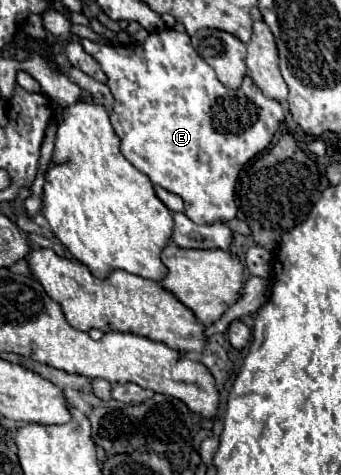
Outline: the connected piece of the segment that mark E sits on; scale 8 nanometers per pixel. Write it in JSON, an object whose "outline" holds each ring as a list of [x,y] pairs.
{"outline":[[[152,32],[142,44],[130,42],[120,46],[106,46],[92,40],[82,40],[82,46],[108,76],[108,88],[116,98],[110,120],[122,140],[120,150],[126,160],[144,172],[154,186],[162,186],[182,196],[186,206],[184,214],[196,224],[232,220],[238,210],[234,202],[238,172],[250,158],[266,150],[272,142],[272,136],[284,120],[282,104],[266,98],[250,76],[244,78],[240,90],[226,88],[216,78],[216,72],[192,48],[190,36],[186,32]]]}

